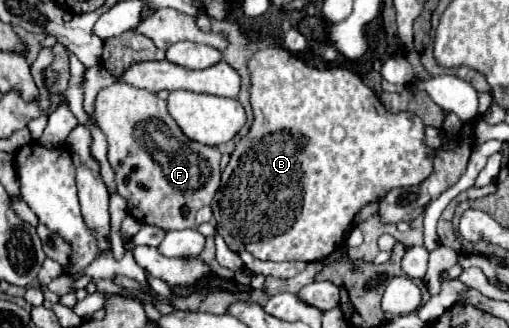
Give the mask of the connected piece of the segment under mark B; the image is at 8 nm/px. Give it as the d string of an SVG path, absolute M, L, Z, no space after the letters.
M267 48L257 52L249 60L251 72L251 106L255 122L245 138L237 142L235 152L231 154L231 162L223 170L219 192L211 202L213 216L217 220L217 232L225 238L227 246L233 252L241 252L241 246L251 252L257 260L271 260L271 262L285 262L285 260L303 260L303 262L319 262L325 256L333 254L341 244L347 228L351 226L355 214L369 202L381 200L389 190L403 188L403 186L417 186L427 180L433 172L433 150L425 144L425 124L413 112L389 112L379 102L375 92L363 84L359 75L338 67L317 69L303 64L303 60L295 58L291 52L283 48Z

